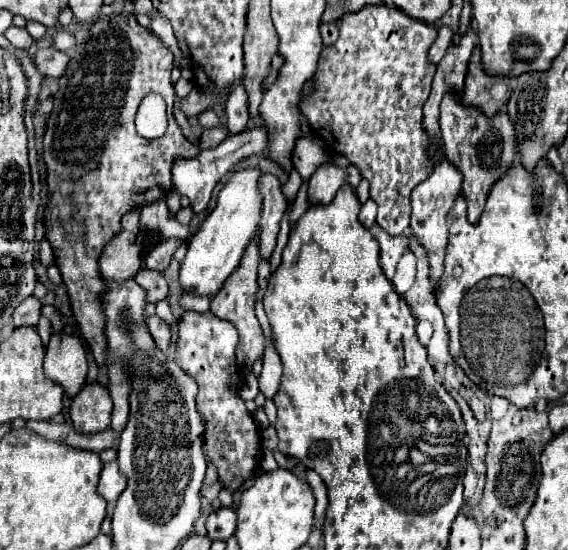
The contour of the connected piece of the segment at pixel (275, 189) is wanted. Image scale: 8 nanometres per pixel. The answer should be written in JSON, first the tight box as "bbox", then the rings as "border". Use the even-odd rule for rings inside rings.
{"bbox":[258,174,286,258],"border":[[[262,174],[258,180],[258,188],[262,194],[262,210],[260,210],[260,256],[270,258],[276,236],[280,228],[280,220],[286,212],[286,198],[282,194],[282,184],[274,174]]]}

